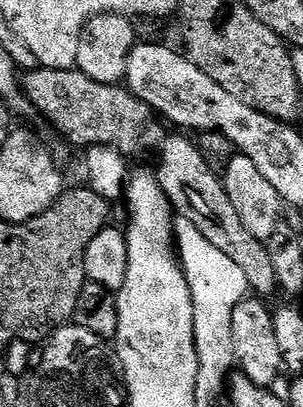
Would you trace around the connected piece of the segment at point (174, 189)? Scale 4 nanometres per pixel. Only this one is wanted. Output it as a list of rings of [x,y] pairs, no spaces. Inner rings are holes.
[[[41,67],[24,72],[20,80],[29,106],[38,111],[63,138],[80,149],[110,147],[120,155],[145,155],[148,151],[157,154],[155,174],[169,204],[180,218],[191,221],[219,253],[231,257],[243,277],[247,277],[249,290],[254,296],[278,294],[275,269],[271,265],[268,246],[262,240],[251,237],[251,232],[239,221],[231,197],[227,197],[222,176],[207,165],[203,153],[192,138],[181,133],[168,135],[166,124],[139,97],[135,97],[128,86],[116,83],[91,81],[81,71],[56,71]]]

